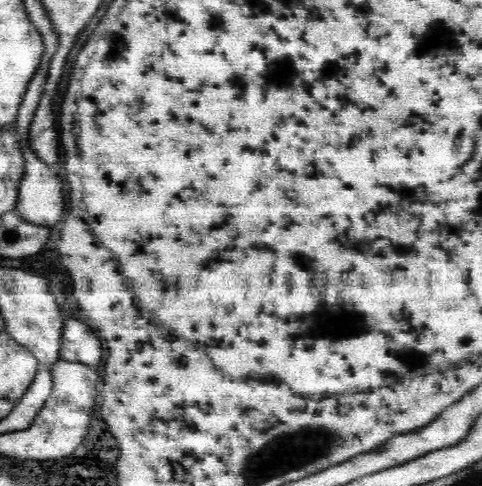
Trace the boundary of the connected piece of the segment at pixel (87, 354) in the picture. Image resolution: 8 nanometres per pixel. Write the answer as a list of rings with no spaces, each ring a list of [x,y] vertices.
[[[66,316],[62,328],[60,358],[68,362],[80,362],[94,367],[102,358],[98,338],[84,322],[84,317]]]

